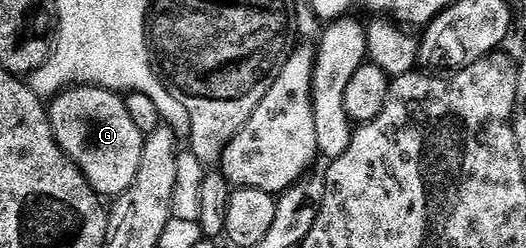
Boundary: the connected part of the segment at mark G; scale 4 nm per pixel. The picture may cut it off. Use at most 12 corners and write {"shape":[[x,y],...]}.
{"shape":[[105,87],[50,100],[55,143],[100,197],[141,169],[145,133]]}

